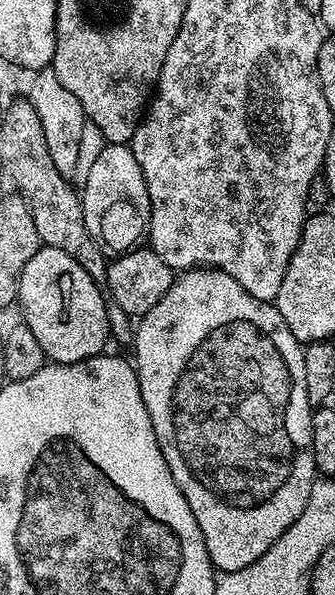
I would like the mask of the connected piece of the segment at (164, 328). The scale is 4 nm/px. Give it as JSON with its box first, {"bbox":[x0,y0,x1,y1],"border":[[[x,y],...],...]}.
{"bbox":[133,268,317,574],"border":[[[210,268],[182,271],[169,292],[165,292],[165,296],[161,296],[161,300],[148,314],[142,315],[135,326],[133,365],[135,375],[139,377],[141,396],[145,400],[145,408],[149,408],[149,420],[153,420],[153,432],[165,456],[165,464],[169,464],[169,472],[173,472],[177,488],[181,488],[185,500],[189,500],[189,508],[197,520],[197,528],[201,528],[209,560],[216,571],[225,574],[237,572],[241,568],[249,568],[253,560],[261,560],[261,556],[265,556],[265,552],[269,552],[269,548],[277,544],[289,524],[293,524],[293,520],[297,520],[297,516],[305,512],[305,508],[309,506],[309,492],[316,489],[317,471],[311,451],[313,407],[305,392],[303,347],[304,343],[298,342],[293,332],[289,332],[289,324],[285,324],[281,312],[274,304],[249,296],[249,292],[245,292],[245,288],[241,288],[241,284],[233,280],[233,276]]]}

